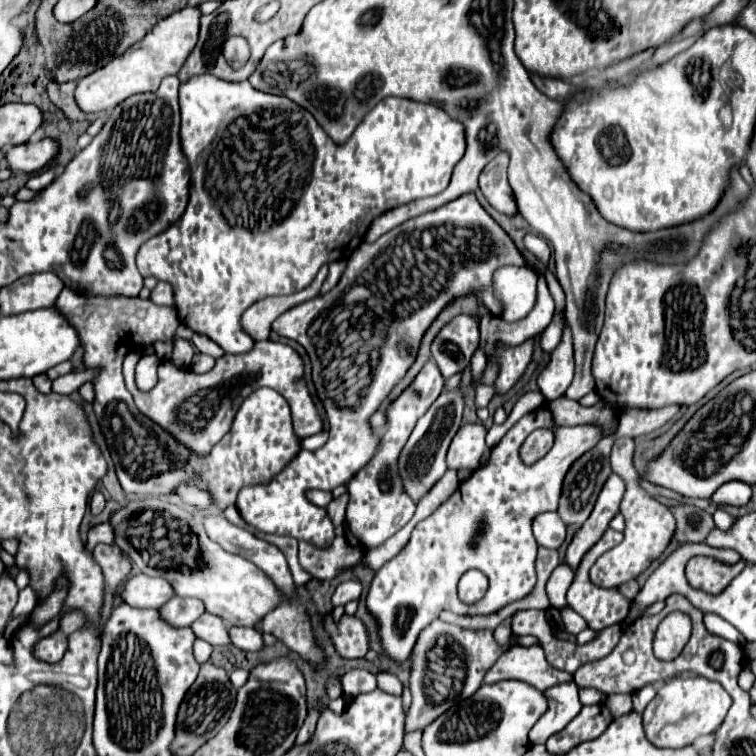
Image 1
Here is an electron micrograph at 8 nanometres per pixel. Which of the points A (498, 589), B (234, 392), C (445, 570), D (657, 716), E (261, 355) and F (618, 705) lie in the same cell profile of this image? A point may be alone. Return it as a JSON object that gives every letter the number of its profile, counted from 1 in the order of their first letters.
{"A":1,"B":2,"C":1,"D":3,"E":2,"F":4}

